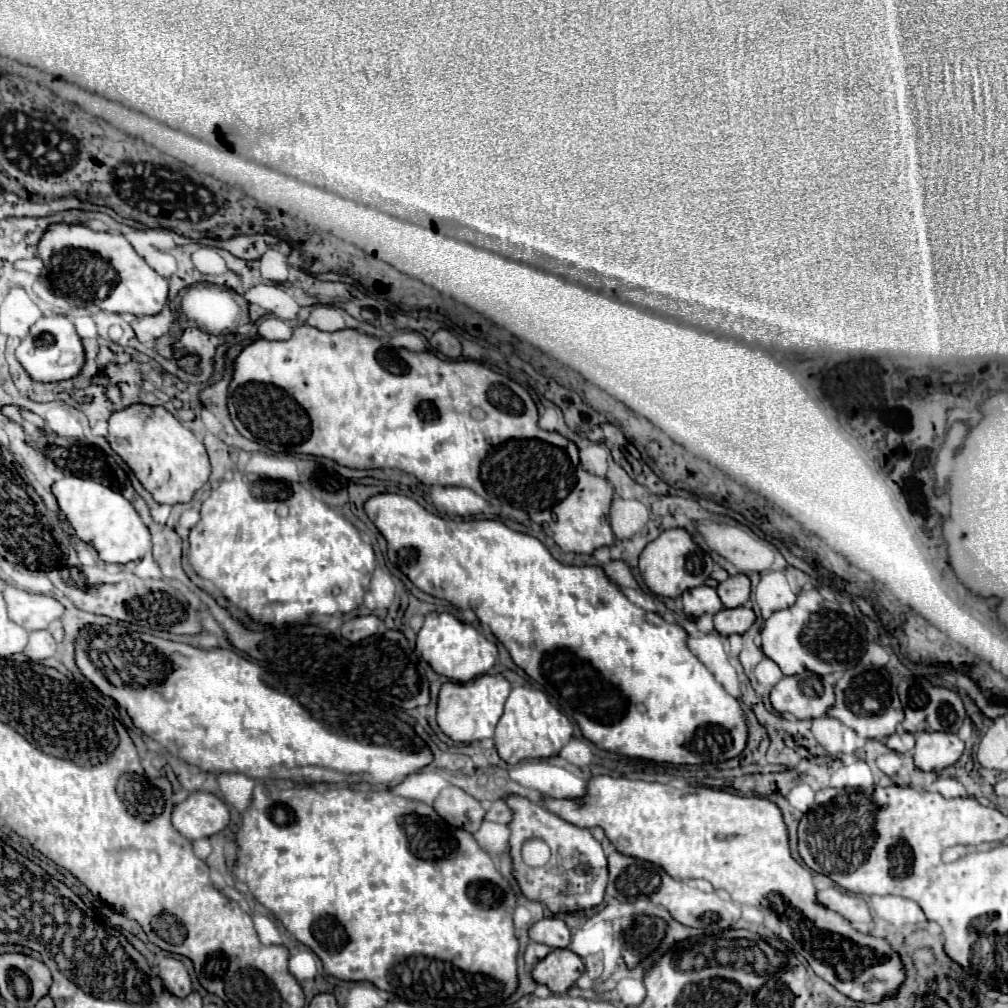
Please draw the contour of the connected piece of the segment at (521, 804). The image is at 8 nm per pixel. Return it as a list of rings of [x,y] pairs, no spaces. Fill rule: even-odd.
[[[518,794],[504,796],[504,802],[512,810],[512,822],[508,824],[510,856],[514,866],[514,878],[522,894],[532,902],[544,904],[552,914],[572,914],[600,906],[604,902],[604,890],[608,884],[608,868],[602,846],[598,840],[594,840],[590,830],[578,828],[548,812],[544,806]],[[532,838],[544,840],[552,850],[552,858],[544,868],[528,868],[526,864],[522,864],[522,844]]]

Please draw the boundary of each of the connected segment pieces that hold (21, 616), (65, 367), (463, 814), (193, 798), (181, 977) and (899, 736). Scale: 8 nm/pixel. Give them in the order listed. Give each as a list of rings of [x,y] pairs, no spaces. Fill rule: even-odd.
[[[6,584],[2,594],[8,606],[10,620],[24,626],[28,632],[48,628],[48,624],[52,620],[58,620],[64,610],[64,606],[52,596],[30,594],[12,584]]]
[[[42,316],[16,348],[16,358],[24,366],[24,370],[38,382],[54,382],[72,378],[80,372],[84,364],[84,348],[82,342],[66,316]]]
[[[456,786],[444,788],[432,806],[450,826],[464,828],[468,832],[476,832],[480,828],[486,812],[478,800]]]
[[[192,792],[172,810],[174,828],[188,840],[208,838],[228,826],[230,812],[222,800],[206,792]]]
[[[172,956],[162,958],[160,966],[158,966],[158,976],[164,982],[164,988],[172,994],[172,996],[188,996],[192,992],[192,984],[190,984],[190,976],[184,968],[184,964]]]
[[[898,730],[892,736],[888,736],[884,744],[886,744],[886,748],[890,748],[894,752],[906,754],[906,752],[910,752],[914,748],[914,736],[908,734],[908,732],[904,732],[904,730]]]

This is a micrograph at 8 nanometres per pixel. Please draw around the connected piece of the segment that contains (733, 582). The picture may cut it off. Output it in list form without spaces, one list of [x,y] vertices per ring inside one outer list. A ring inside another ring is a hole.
[[[744,574],[730,576],[718,584],[718,596],[726,608],[738,608],[750,600],[750,580]]]

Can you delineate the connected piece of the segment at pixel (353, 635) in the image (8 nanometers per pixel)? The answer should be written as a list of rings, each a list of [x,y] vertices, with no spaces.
[[[358,616],[358,618],[352,618],[348,622],[344,622],[342,626],[342,636],[350,642],[358,642],[362,638],[368,638],[368,636],[374,636],[378,632],[378,618],[376,616]]]

